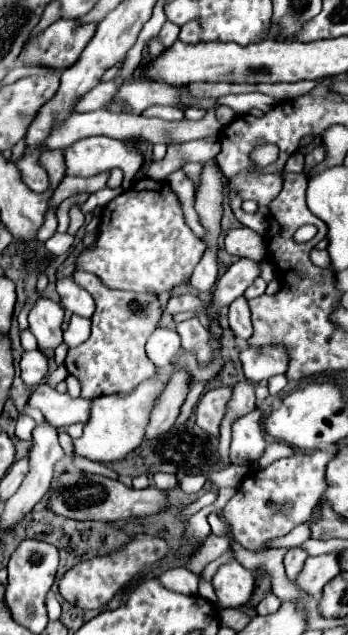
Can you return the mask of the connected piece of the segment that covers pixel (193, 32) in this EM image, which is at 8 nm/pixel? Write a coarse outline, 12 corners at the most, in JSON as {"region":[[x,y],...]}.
{"region":[[183,25],[179,39],[199,43],[199,25]]}

